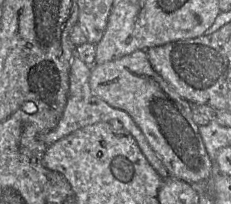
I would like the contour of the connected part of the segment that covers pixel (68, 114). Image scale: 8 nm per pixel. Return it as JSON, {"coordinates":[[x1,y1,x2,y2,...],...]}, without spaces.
{"coordinates":[[75,55,71,61,70,66,67,102,57,125,44,135,44,143,46,144,46,146,53,144,59,139,87,125,95,124,98,122,119,121,123,125,123,127,134,137,139,148,141,149,142,153,144,154,150,165,153,167,153,169,163,180,167,179,169,177,167,168,150,147,143,133,135,124,131,116,121,109,113,108,92,93,89,84,90,73,91,66,84,63,78,56]]}

